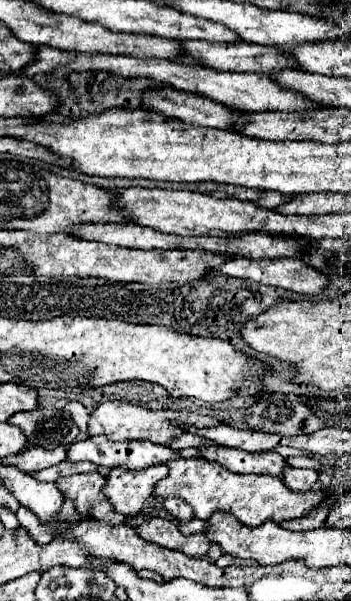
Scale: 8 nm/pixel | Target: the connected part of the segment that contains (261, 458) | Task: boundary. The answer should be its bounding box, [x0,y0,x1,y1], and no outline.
[197,446,285,476]

